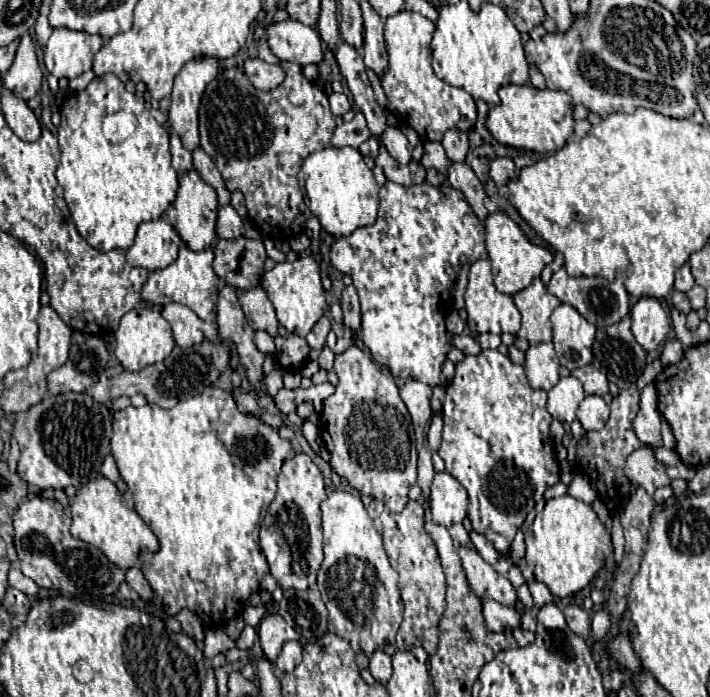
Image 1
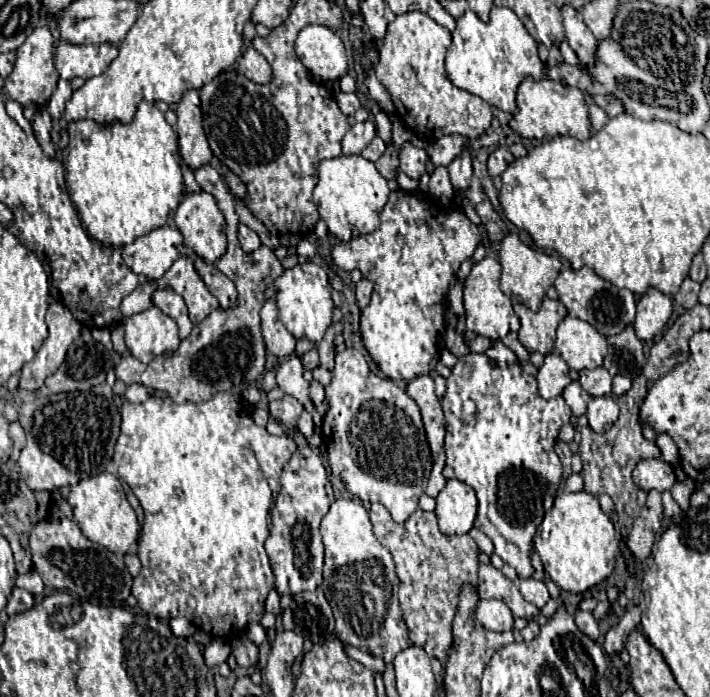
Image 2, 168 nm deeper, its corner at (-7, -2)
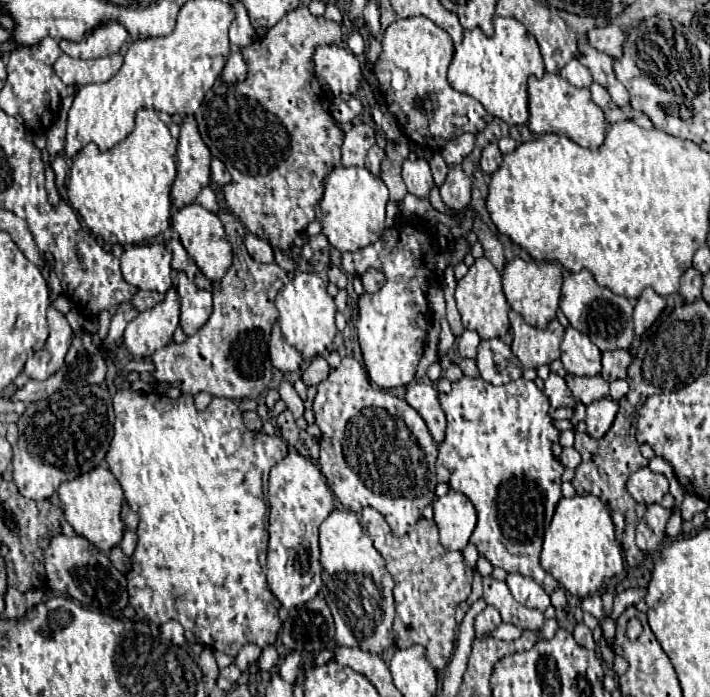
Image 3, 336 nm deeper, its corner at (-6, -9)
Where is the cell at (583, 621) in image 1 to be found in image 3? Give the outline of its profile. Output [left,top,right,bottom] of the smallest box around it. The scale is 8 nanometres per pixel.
[573,623,595,651]

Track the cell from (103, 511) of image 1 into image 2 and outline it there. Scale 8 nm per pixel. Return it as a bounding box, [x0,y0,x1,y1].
[68,472,142,556]

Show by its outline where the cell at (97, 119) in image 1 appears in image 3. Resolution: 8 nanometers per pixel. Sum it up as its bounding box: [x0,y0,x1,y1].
[67,109,177,245]

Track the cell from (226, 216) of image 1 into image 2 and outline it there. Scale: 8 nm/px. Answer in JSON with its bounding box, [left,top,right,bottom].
[238,224,260,252]

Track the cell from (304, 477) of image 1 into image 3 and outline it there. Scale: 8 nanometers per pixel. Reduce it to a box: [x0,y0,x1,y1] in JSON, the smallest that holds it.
[267,447,335,609]

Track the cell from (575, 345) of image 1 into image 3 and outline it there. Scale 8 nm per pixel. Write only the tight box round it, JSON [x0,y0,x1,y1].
[561,327,601,377]

